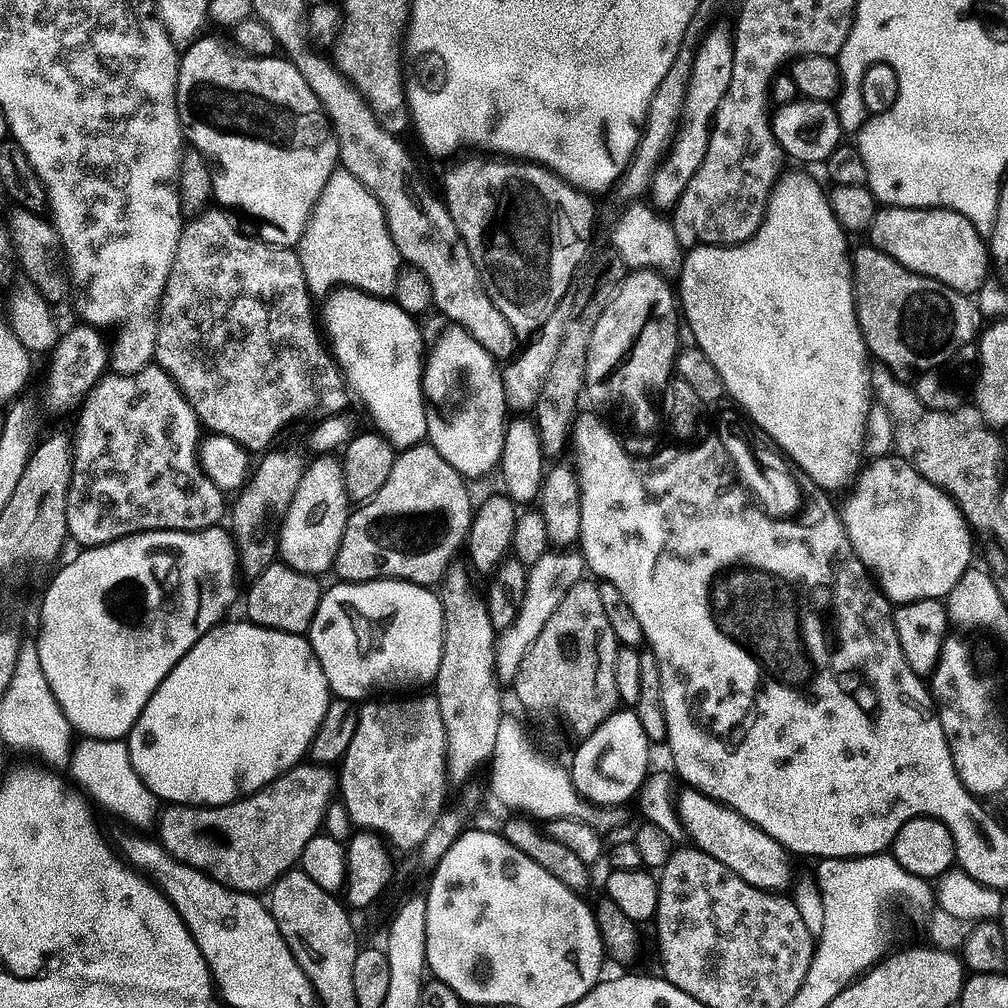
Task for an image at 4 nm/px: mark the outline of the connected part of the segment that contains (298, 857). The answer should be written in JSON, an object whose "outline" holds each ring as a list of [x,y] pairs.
{"outline":[[[292,771],[280,777],[279,780],[275,780],[268,788],[264,788],[262,791],[246,797],[245,800],[235,800],[233,804],[224,804],[221,808],[210,808],[207,806],[169,807],[158,820],[158,829],[160,828],[160,836],[158,835],[159,843],[164,845],[164,849],[174,859],[181,860],[183,864],[188,864],[192,868],[197,868],[199,872],[206,873],[211,880],[217,880],[219,884],[223,884],[226,888],[231,888],[234,892],[246,892],[249,894],[267,893],[281,876],[289,875],[293,871],[291,868],[296,868],[301,863],[303,851],[306,850],[306,846],[310,845],[311,840],[316,836],[310,830],[310,824],[308,824],[308,830],[302,830],[304,822],[302,824],[296,822],[296,836],[294,836],[294,792],[290,794],[290,780],[294,780],[294,773]]]}

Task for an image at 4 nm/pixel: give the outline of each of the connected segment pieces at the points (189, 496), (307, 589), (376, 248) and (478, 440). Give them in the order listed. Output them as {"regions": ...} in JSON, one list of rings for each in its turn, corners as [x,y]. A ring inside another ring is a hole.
{"regions":[[[[149,366],[133,376],[104,376],[82,401],[79,414],[74,431],[73,473],[80,472],[80,476],[73,476],[76,492],[70,489],[69,498],[84,500],[84,504],[72,504],[68,534],[81,544],[81,549],[104,547],[139,532],[204,532],[225,523],[225,493],[220,492],[218,486],[201,471],[198,453],[202,443],[202,425],[166,370]],[[169,457],[176,457],[176,481],[173,484],[158,482],[156,479],[161,473],[156,468],[158,459],[168,461]]],[[[275,562],[256,581],[252,584],[252,589],[247,589],[246,600],[248,596],[248,616],[251,623],[258,625],[259,628],[269,628],[275,632],[285,632],[295,636],[307,637],[312,630],[312,623],[318,614],[318,606],[322,595],[321,581],[315,576],[307,576],[298,570],[288,567],[283,562]]],[[[338,170],[326,184],[326,190],[322,192],[322,198],[316,203],[312,211],[312,220],[308,224],[306,234],[298,246],[302,270],[306,270],[306,282],[308,289],[312,291],[313,297],[327,298],[333,292],[341,288],[356,288],[360,292],[368,292],[371,296],[381,298],[392,298],[396,295],[396,287],[402,271],[400,251],[394,246],[394,238],[388,229],[384,208],[354,178],[354,174]]],[[[443,360],[431,361],[428,366],[427,401],[435,410],[428,413],[428,440],[433,448],[458,470],[458,474],[469,482],[480,480],[492,471],[501,467],[504,459],[504,429],[510,419],[510,409],[507,404],[507,392],[503,383],[493,384],[477,382],[470,372],[471,361]]]]}

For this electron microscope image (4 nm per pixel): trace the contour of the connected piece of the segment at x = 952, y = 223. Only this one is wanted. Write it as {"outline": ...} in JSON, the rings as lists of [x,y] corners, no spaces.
{"outline":[[[884,206],[877,211],[872,220],[870,237],[871,243],[880,248],[888,256],[906,266],[919,276],[925,276],[928,280],[938,282],[955,292],[961,292],[964,296],[975,297],[989,283],[988,271],[993,271],[994,264],[990,259],[990,244],[979,230],[962,214],[951,212],[948,208],[893,208]]]}

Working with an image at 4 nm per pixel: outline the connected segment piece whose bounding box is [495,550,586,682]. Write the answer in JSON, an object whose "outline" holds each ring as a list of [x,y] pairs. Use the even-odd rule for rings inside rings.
{"outline":[[[576,550],[569,551],[567,554],[569,556],[549,554],[543,556],[538,563],[531,565],[528,583],[532,585],[532,600],[524,600],[520,606],[520,612],[516,615],[516,621],[505,632],[499,633],[495,642],[496,671],[501,681],[511,681],[515,677],[526,654],[532,649],[534,642],[538,642],[542,630],[546,630],[546,622],[554,618],[554,610],[562,606],[568,591],[585,579],[586,561],[583,555]],[[536,600],[540,600],[540,604],[536,604]]]}

